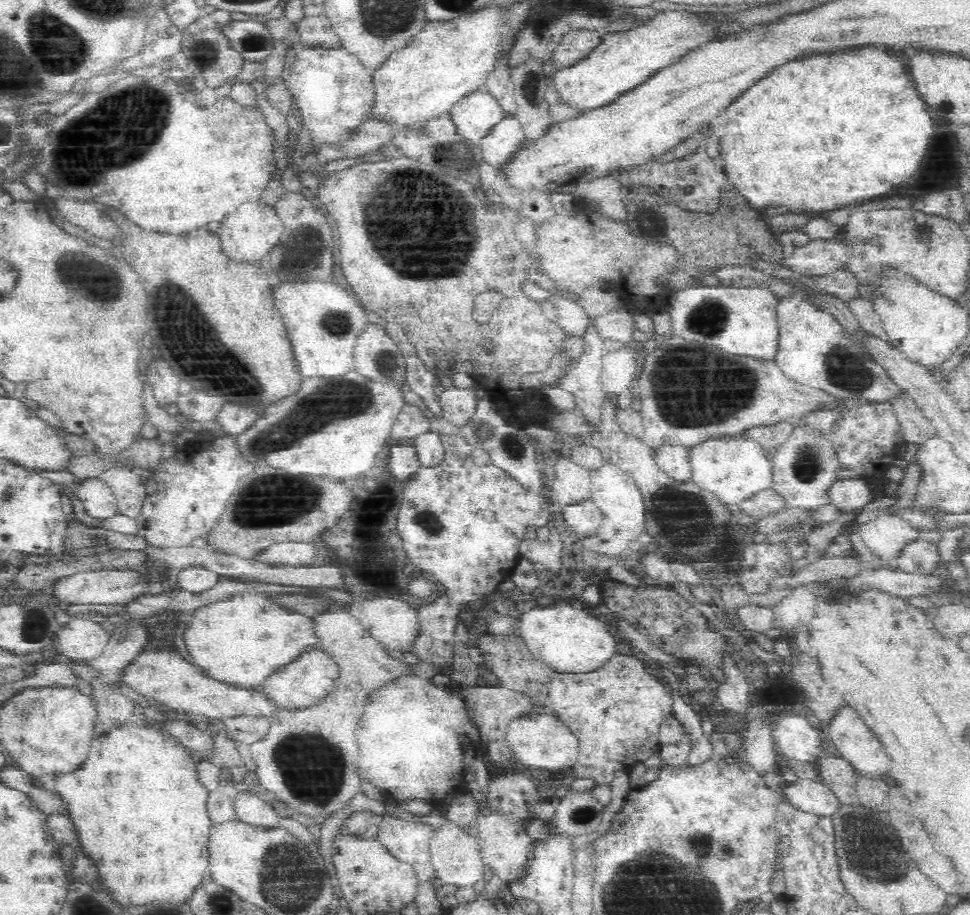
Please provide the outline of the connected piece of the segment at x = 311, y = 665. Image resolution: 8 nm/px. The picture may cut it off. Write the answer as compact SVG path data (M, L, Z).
M316 649L302 654L298 658L298 662L292 662L288 666L283 666L272 674L263 682L261 688L264 693L275 700L278 706L285 710L287 709L301 709L312 704L317 705L322 702L324 698L335 693L335 684L339 677L340 669L339 664L327 652L322 649Z

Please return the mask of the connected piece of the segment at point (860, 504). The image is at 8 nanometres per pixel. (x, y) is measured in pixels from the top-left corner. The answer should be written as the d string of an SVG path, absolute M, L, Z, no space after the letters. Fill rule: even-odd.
M848 474L832 485L829 495L831 505L838 507L842 512L862 510L876 496L874 488L866 480Z

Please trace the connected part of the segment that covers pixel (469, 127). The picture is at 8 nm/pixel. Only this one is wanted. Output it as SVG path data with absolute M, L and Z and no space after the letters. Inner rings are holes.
M484 88L461 98L449 113L460 136L475 144L506 118L498 100Z

